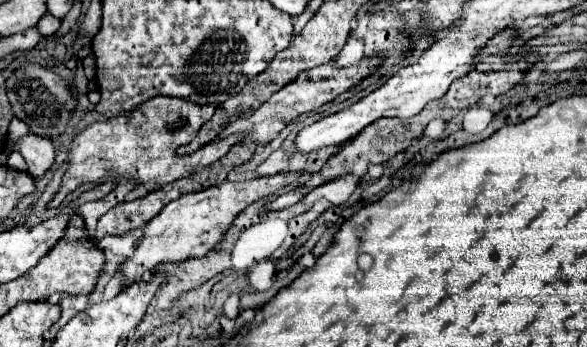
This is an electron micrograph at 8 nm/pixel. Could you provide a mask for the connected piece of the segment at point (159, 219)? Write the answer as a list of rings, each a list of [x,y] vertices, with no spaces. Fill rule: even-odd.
[[[271,175],[271,177],[259,177],[251,181],[239,181],[239,183],[223,181],[221,185],[215,185],[211,189],[203,189],[199,193],[183,195],[171,201],[167,207],[163,207],[159,215],[155,215],[147,223],[147,229],[141,235],[135,253],[121,263],[119,273],[123,275],[123,289],[135,281],[141,281],[141,275],[145,271],[153,271],[161,263],[179,265],[187,259],[203,257],[219,243],[219,239],[223,239],[235,215],[239,215],[253,201],[289,185],[289,181],[293,181],[291,175]]]

